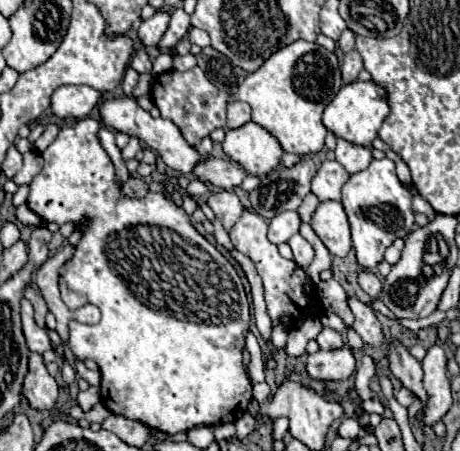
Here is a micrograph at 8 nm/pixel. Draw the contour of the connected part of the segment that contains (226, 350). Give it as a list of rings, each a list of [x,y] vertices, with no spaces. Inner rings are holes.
[[[82,119],[76,121],[76,125],[62,127],[58,137],[42,151],[44,157],[44,169],[34,177],[30,183],[30,195],[28,195],[28,207],[38,213],[46,223],[54,221],[58,225],[64,225],[68,221],[90,221],[88,231],[82,235],[80,243],[76,245],[74,257],[66,263],[64,271],[60,275],[60,293],[62,301],[70,309],[78,309],[86,303],[92,303],[100,309],[102,317],[96,325],[84,325],[78,321],[70,321],[70,349],[78,359],[92,359],[98,363],[100,373],[102,373],[102,385],[100,385],[100,395],[102,403],[116,415],[124,415],[128,419],[138,419],[142,423],[148,423],[150,427],[162,431],[162,433],[178,433],[178,431],[188,431],[196,425],[222,425],[222,423],[234,423],[238,417],[242,417],[248,409],[248,403],[252,399],[252,383],[246,373],[246,367],[242,363],[242,349],[244,349],[244,337],[250,329],[250,307],[248,299],[242,287],[242,281],[236,273],[236,269],[228,263],[228,259],[214,247],[210,245],[190,223],[190,217],[184,213],[182,207],[176,207],[172,199],[168,199],[164,193],[148,193],[142,199],[128,199],[122,195],[120,187],[114,183],[114,165],[108,157],[108,153],[102,149],[98,137],[98,121],[96,119]]]

